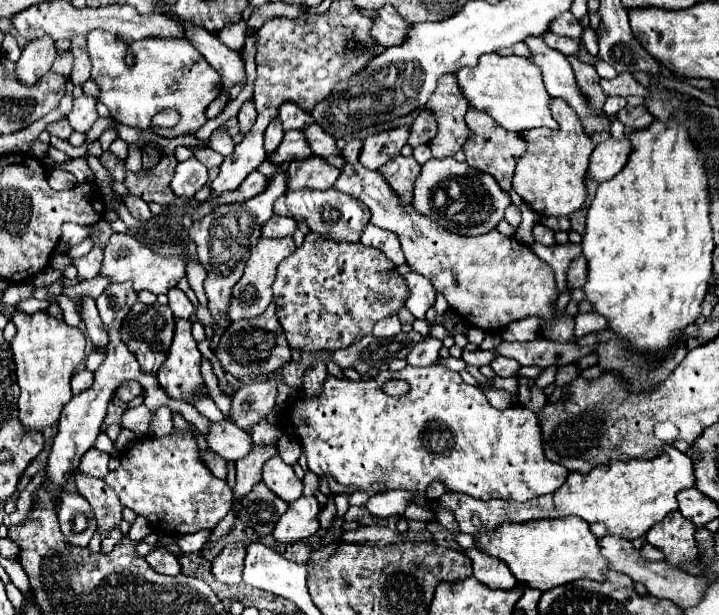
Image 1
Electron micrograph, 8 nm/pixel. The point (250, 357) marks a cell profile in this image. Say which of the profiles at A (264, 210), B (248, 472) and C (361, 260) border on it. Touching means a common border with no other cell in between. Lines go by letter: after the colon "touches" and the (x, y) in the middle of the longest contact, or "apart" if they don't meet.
A: touches (221, 336)
B: apart
C: touches (281, 326)

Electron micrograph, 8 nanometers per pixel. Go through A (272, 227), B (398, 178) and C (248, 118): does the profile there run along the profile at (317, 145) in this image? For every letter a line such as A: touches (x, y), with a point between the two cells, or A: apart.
A: apart
B: apart
C: apart

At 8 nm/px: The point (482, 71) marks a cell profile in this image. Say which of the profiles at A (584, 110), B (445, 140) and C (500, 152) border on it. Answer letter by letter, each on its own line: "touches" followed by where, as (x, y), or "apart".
A: touches (541, 77)
B: touches (460, 90)
C: touches (493, 119)

